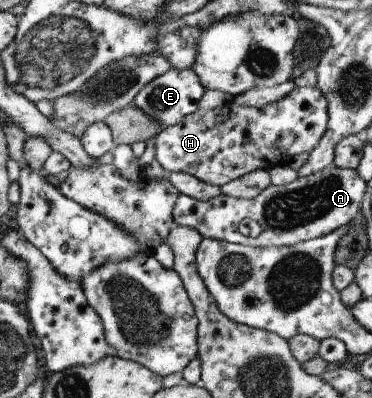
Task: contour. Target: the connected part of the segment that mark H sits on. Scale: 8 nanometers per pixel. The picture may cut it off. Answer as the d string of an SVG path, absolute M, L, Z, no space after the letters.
M318 85L311 87L300 87L295 86L293 91L286 95L283 99L276 101L275 103L270 103L269 106L265 106L262 108L256 108L251 106L240 106L235 103L235 101L231 101L224 105L223 107L215 108L214 110L197 110L195 113L189 114L186 118L183 118L181 123L177 125L168 127L163 131L159 132L157 137L155 137L156 141L156 152L158 160L161 162L161 165L165 170L170 172L187 172L199 179L202 179L205 183L213 184L216 186L223 187L227 185L230 181L239 179L244 175L250 174L251 172L262 170L263 168L267 170L271 170L274 165L278 165L281 163L286 163L289 158L292 158L293 155L301 155L301 153L310 154L318 145L319 142L322 141L322 137L326 134L327 128L329 126L330 121L330 113L329 113L329 103L326 95L320 90Z

